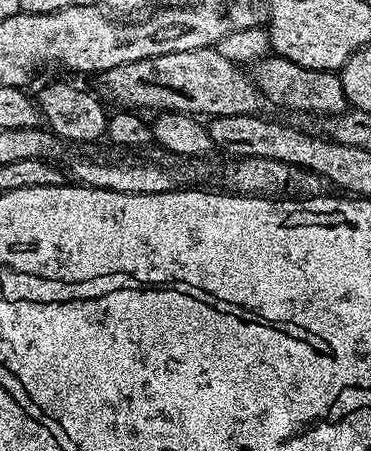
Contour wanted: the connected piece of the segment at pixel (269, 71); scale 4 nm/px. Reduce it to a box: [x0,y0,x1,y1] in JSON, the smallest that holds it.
[251,55,347,117]

